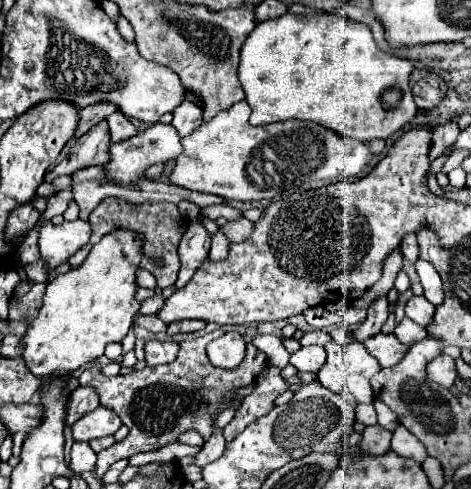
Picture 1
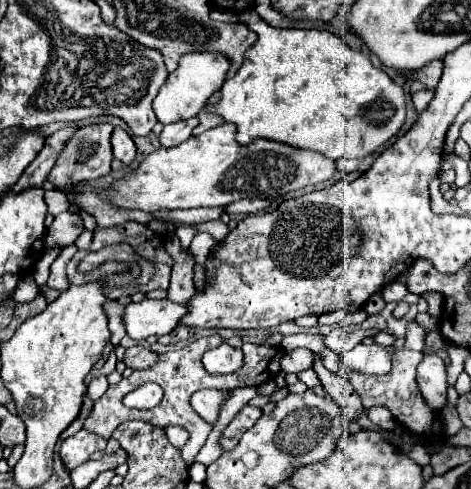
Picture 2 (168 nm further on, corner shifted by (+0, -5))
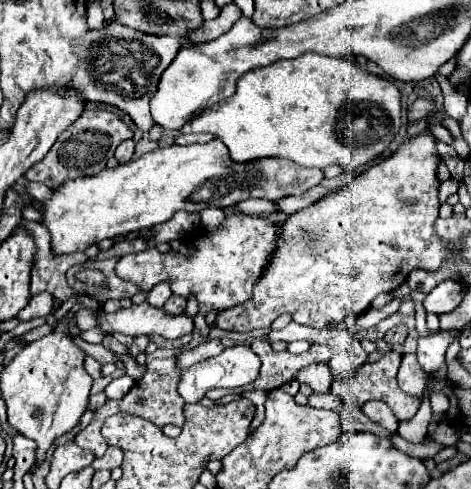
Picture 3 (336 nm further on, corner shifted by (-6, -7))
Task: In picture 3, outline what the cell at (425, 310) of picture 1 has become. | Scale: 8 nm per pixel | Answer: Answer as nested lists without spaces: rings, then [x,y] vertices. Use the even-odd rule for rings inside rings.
[[[404,355],[402,357],[402,365],[398,369],[398,387],[408,393],[418,397],[420,401],[424,399],[426,393],[426,383],[428,383],[428,375],[424,375],[424,369],[418,365],[416,355]]]

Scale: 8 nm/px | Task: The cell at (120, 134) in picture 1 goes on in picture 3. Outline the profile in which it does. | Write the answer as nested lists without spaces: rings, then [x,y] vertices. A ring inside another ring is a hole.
[[[134,141],[120,143],[118,149],[116,149],[116,153],[114,153],[114,157],[118,159],[118,163],[128,163],[132,159],[132,155],[134,155]]]

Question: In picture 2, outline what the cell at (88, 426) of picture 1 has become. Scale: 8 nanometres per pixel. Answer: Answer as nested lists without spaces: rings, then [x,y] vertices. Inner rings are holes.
[[[82,429],[76,435],[62,441],[60,457],[66,465],[66,469],[72,471],[74,467],[88,461],[94,451],[102,451],[106,447],[106,443],[108,441],[104,437],[98,437],[96,433],[86,433],[86,429]]]

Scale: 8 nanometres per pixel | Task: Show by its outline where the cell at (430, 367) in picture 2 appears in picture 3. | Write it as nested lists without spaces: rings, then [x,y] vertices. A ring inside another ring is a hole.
[[[438,331],[434,335],[420,337],[418,349],[416,349],[420,367],[424,367],[426,373],[440,369],[444,365],[444,353],[450,343],[452,343],[452,337],[448,335],[448,331]]]

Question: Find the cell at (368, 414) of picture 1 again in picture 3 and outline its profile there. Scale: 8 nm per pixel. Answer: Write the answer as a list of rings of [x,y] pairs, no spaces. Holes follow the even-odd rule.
[[[370,401],[370,403],[366,403],[366,405],[362,407],[362,413],[364,413],[370,421],[382,425],[382,427],[388,429],[388,431],[396,431],[396,429],[398,429],[396,417],[392,415],[392,411],[390,411],[388,407],[384,407],[382,401]]]

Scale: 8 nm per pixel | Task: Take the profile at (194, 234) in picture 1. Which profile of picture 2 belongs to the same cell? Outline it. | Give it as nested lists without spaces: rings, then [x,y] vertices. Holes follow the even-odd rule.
[[[168,235],[164,245],[170,257],[174,259],[168,299],[186,305],[188,299],[194,295],[194,263],[196,263],[194,255],[190,253],[190,249],[184,249],[180,245],[180,239],[176,235]]]

